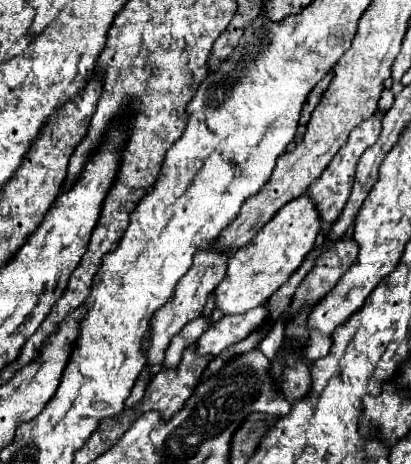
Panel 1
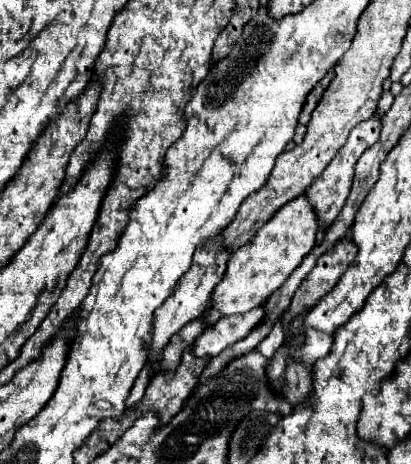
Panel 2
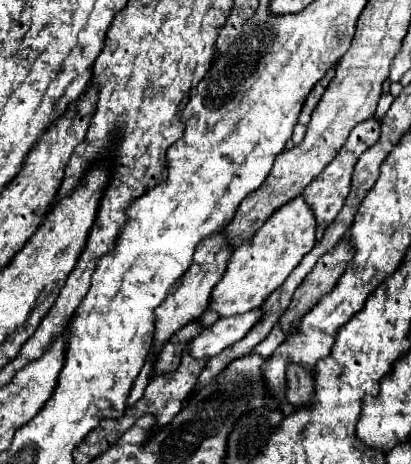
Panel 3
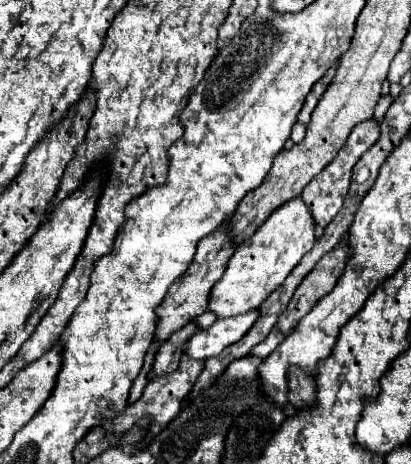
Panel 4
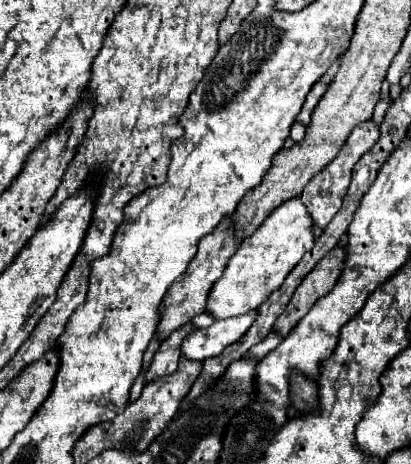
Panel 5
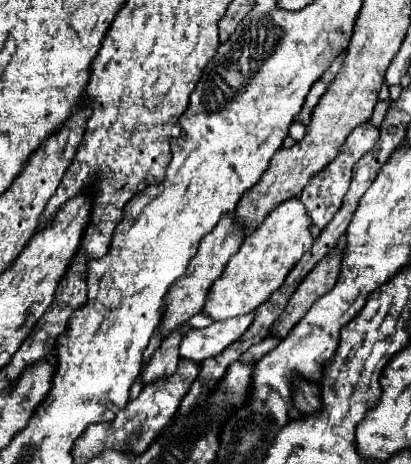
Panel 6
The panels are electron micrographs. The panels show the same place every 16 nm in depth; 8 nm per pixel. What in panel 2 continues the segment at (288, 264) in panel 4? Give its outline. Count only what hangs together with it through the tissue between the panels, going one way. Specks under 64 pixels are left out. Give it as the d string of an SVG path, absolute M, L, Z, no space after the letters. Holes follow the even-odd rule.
M298 196L296 200L284 204L256 232L256 236L248 244L244 244L230 256L226 274L212 292L212 308L218 310L222 316L232 316L262 306L266 298L286 282L290 272L314 248L316 230L318 230L316 214L304 196Z

